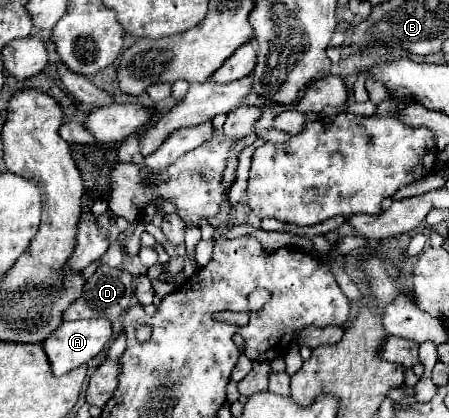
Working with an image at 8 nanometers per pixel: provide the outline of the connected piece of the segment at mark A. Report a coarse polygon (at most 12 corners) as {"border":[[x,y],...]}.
{"border":[[108,319],[64,321],[42,349],[56,377],[112,341]]}

